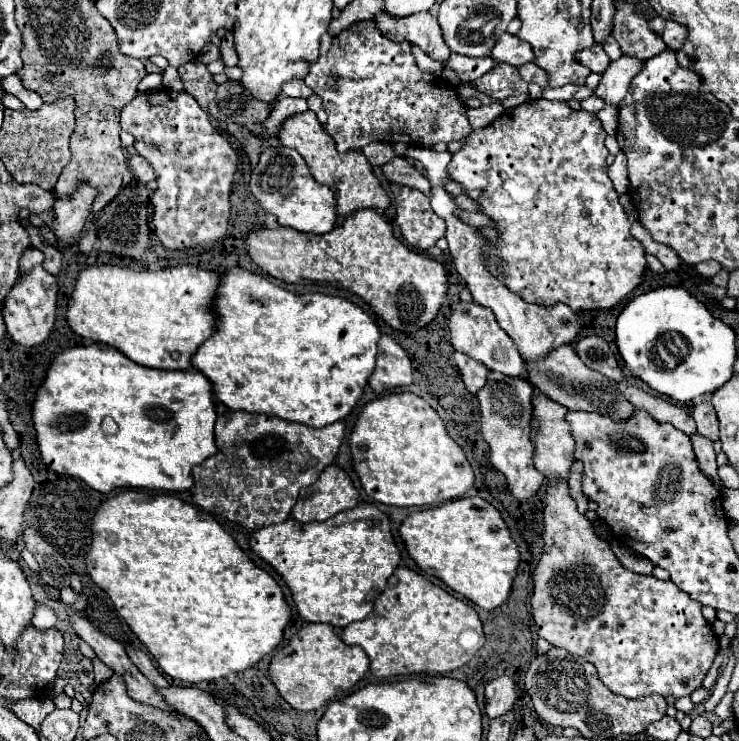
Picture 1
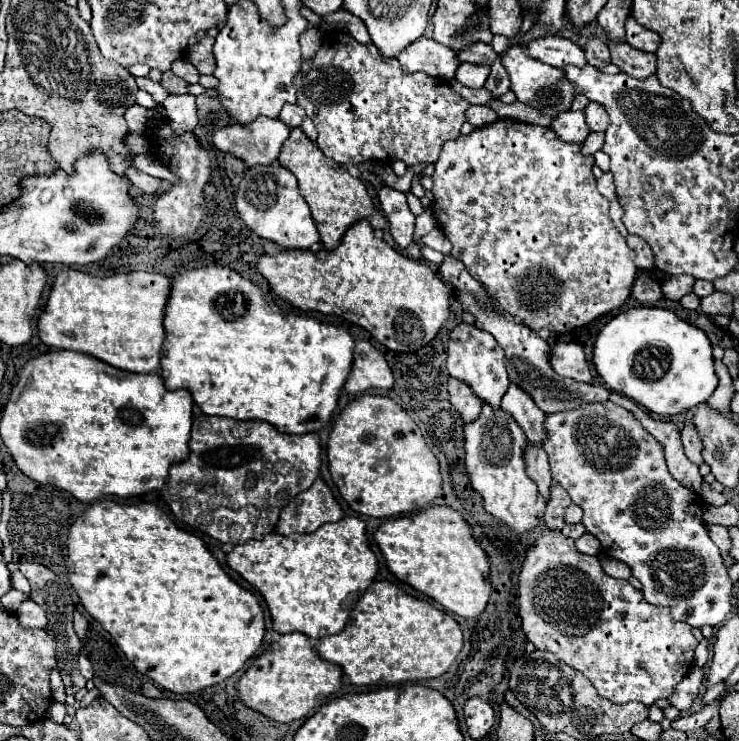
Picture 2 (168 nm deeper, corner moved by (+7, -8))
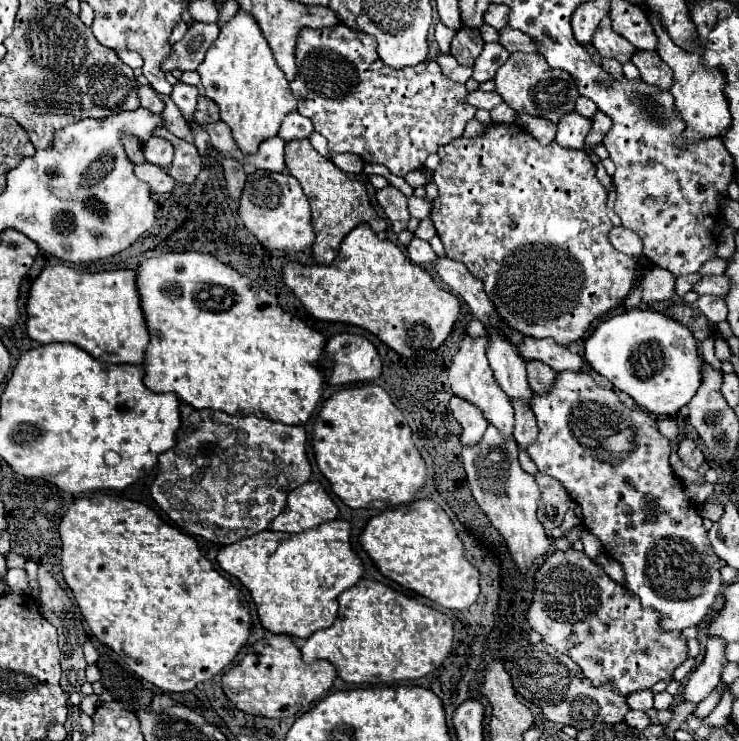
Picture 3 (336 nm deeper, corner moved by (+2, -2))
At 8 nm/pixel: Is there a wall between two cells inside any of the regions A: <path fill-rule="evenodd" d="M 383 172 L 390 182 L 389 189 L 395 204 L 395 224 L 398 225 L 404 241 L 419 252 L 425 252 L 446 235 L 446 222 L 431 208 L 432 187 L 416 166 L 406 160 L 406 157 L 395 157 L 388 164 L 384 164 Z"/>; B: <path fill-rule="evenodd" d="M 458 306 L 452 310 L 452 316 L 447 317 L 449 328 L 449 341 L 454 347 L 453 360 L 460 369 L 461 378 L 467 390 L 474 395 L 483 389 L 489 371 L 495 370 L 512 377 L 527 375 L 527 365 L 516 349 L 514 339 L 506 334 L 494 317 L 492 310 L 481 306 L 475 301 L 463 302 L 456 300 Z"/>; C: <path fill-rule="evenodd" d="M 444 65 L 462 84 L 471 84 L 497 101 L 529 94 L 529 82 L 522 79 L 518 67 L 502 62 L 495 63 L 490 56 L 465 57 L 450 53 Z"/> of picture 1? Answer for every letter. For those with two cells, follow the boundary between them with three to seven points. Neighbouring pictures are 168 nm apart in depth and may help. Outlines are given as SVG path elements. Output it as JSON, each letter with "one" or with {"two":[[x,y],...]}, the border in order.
{"A":{"two":[[390,183],[393,181],[420,189],[430,197]]},"B":{"two":[[455,351],[467,353],[479,361],[488,371]]},"C":{"two":[[495,63],[487,72],[469,83]]}}

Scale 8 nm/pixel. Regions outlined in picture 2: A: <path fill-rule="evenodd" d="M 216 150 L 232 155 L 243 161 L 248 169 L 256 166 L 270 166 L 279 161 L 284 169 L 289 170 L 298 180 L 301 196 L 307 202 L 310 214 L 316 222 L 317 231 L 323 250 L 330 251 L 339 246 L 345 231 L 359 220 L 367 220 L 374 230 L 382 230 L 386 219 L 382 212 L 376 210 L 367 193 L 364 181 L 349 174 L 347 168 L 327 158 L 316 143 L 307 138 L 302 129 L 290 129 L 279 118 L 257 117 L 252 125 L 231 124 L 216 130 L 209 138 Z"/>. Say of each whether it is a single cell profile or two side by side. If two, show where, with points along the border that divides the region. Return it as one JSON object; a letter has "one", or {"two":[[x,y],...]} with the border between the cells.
{"A":{"two":[[290,129],[278,153],[278,160]]}}

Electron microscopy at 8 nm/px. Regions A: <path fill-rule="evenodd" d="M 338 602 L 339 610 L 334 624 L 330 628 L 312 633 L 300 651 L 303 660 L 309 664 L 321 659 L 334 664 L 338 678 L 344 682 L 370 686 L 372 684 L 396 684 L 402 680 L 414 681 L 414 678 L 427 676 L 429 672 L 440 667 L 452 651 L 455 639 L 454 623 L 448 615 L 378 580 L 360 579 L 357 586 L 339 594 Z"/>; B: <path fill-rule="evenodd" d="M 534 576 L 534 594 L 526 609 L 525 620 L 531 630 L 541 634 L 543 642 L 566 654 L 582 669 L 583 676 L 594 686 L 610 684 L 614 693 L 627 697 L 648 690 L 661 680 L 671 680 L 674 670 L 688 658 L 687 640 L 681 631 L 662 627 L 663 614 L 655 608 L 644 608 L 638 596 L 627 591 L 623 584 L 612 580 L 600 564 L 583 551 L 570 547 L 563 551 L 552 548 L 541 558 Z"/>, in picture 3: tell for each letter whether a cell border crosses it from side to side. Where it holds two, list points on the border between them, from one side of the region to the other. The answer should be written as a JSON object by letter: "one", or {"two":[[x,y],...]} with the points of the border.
{"A":"one","B":"one"}

